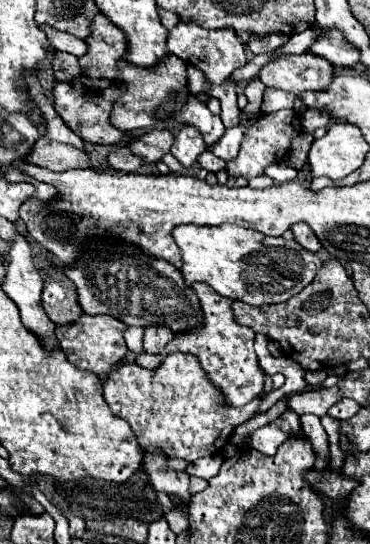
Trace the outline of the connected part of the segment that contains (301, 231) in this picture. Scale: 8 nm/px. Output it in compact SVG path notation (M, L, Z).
M297 222L297 224L293 224L291 230L293 230L293 234L295 234L295 240L297 240L303 248L307 248L309 252L317 252L317 250L321 248L317 236L313 234L313 230L311 230L309 226L305 226L305 222Z

